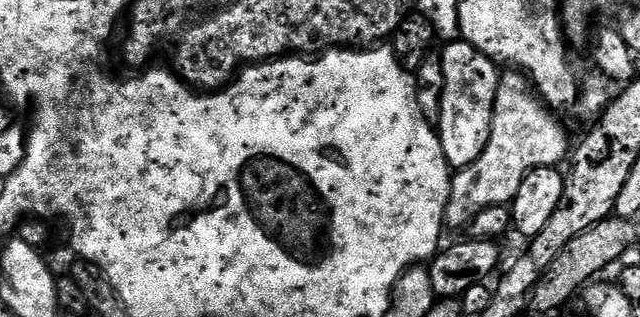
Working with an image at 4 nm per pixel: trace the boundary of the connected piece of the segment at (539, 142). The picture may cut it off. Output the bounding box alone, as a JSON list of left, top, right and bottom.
[445,71,569,230]

